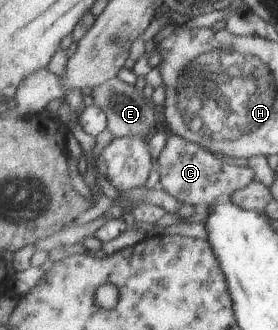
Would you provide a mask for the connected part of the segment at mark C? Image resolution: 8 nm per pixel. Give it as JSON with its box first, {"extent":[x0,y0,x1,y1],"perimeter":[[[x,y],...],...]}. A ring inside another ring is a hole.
{"extent":[157,134,255,209],"perimeter":[[[173,134],[167,138],[166,146],[157,160],[161,172],[158,187],[197,209],[208,208],[215,203],[230,199],[240,189],[248,187],[255,178],[253,168],[221,162],[219,158],[215,158],[215,153],[203,145]]]}

